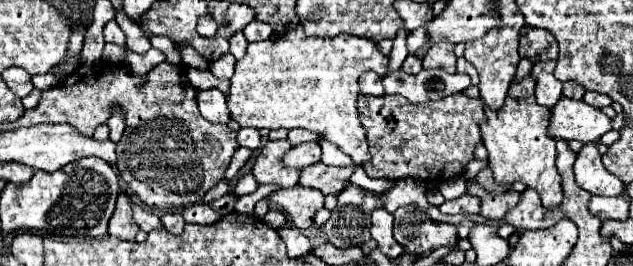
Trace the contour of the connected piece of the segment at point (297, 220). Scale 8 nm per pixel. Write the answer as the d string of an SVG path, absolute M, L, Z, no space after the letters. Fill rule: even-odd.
M303 186L277 190L269 196L269 200L275 204L275 208L287 214L291 224L297 228L309 228L315 212L323 206L323 194Z

